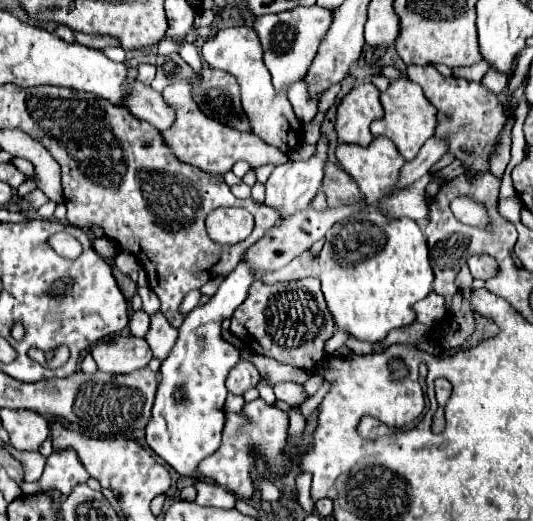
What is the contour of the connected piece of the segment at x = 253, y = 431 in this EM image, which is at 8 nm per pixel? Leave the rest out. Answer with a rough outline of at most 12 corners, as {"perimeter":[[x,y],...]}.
{"perimeter":[[262,398],[226,414],[198,474],[252,498],[250,450],[286,474],[288,413]]}

